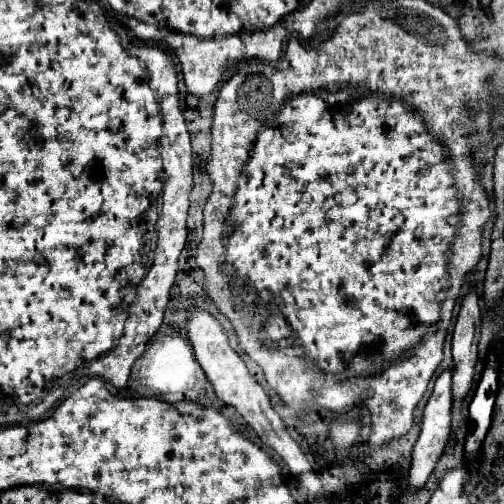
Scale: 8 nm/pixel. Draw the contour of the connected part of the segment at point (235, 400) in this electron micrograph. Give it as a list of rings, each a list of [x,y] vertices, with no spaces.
[[[193,308],[191,316],[189,316],[189,322],[187,322],[187,328],[189,328],[189,340],[193,344],[193,350],[195,350],[195,356],[207,376],[207,380],[211,382],[215,394],[219,400],[223,400],[225,404],[229,406],[235,406],[237,412],[245,418],[245,422],[257,432],[257,436],[261,438],[261,442],[269,448],[273,448],[281,458],[283,462],[289,466],[291,474],[293,476],[299,476],[303,472],[313,472],[313,466],[309,464],[309,460],[305,458],[303,450],[299,448],[299,444],[289,436],[287,428],[285,428],[285,422],[279,418],[279,414],[275,414],[275,410],[271,408],[271,402],[265,394],[265,390],[259,386],[259,382],[249,374],[245,362],[241,360],[241,356],[231,350],[229,346],[229,340],[227,340],[227,334],[225,330],[221,328],[221,324],[205,310],[201,308]]]

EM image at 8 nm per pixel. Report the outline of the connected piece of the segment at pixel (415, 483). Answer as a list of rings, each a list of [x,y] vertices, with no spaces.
[[[445,370],[437,382],[435,382],[435,390],[431,394],[431,398],[427,400],[425,412],[423,412],[423,422],[421,422],[421,434],[413,446],[411,452],[411,468],[409,468],[409,476],[407,476],[407,484],[409,490],[417,492],[425,486],[425,482],[429,480],[429,474],[433,472],[437,460],[441,458],[445,444],[449,440],[449,430],[451,430],[451,370]]]

